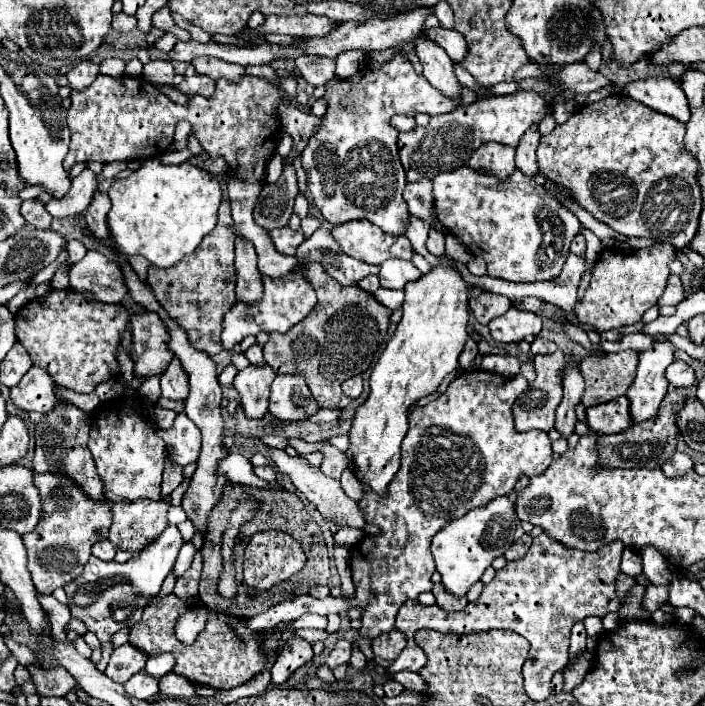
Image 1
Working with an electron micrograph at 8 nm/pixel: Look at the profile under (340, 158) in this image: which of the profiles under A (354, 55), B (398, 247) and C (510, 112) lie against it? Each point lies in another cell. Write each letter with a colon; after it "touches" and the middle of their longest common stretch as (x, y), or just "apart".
A: touches (352, 74)
B: touches (373, 224)
C: touches (399, 157)

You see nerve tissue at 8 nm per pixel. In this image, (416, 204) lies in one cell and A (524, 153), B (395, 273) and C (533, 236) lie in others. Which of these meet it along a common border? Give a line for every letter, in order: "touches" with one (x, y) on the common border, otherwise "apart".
A: apart
B: apart
C: touches (433, 201)

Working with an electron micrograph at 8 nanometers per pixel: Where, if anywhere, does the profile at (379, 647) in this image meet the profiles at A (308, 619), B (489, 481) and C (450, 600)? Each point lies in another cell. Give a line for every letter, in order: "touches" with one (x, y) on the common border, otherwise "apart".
A: apart
B: touches (383, 632)
C: apart

